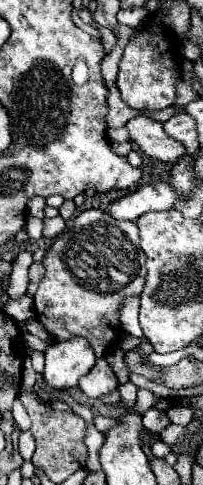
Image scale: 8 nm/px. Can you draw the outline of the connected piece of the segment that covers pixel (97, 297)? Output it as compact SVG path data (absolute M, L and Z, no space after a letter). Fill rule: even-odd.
M83 210L73 224L55 238L53 246L43 258L45 278L41 280L35 294L35 314L45 330L53 336L53 342L65 342L77 336L89 340L97 358L103 358L109 346L115 346L123 338L121 326L121 306L125 298L139 296L145 282L145 254L139 246L139 228L135 222L119 222L103 210Z

